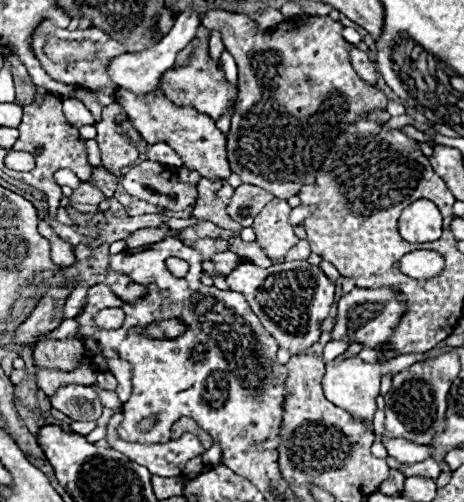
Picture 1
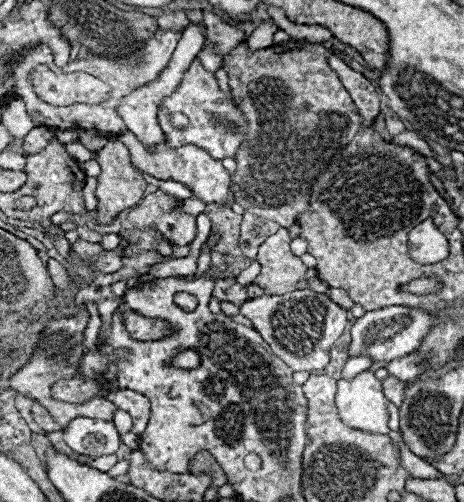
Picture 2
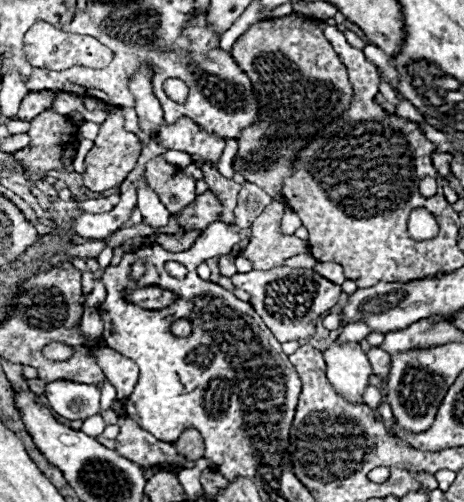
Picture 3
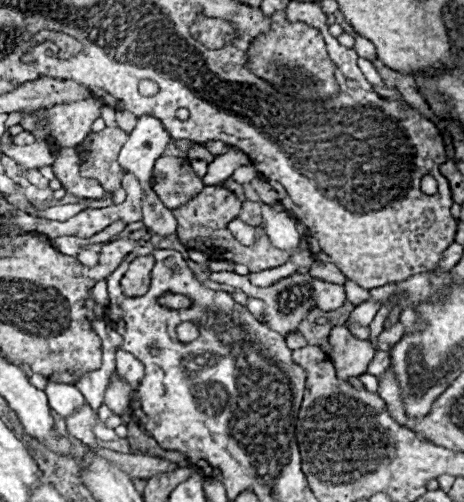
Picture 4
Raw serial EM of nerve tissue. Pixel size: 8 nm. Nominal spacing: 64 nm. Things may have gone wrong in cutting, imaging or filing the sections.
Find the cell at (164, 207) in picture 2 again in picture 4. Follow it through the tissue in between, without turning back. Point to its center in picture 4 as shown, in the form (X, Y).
(178, 182)

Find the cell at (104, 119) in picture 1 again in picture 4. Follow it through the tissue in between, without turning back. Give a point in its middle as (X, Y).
(100, 152)

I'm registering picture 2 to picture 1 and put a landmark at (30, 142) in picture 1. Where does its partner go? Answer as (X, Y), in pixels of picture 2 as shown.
(33, 182)

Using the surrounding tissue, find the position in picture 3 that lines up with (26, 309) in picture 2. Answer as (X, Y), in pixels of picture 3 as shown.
(17, 269)

